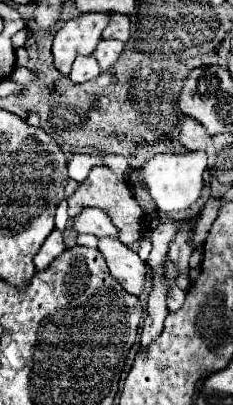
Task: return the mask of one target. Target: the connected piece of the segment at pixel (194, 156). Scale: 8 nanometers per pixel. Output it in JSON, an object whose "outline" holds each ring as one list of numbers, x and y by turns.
{"outline":[[187,152,187,154,155,154,145,160,139,168,141,182,147,188,149,196,157,204,159,212,183,212,191,208,203,188,203,172,207,168,207,156,203,152]]}

